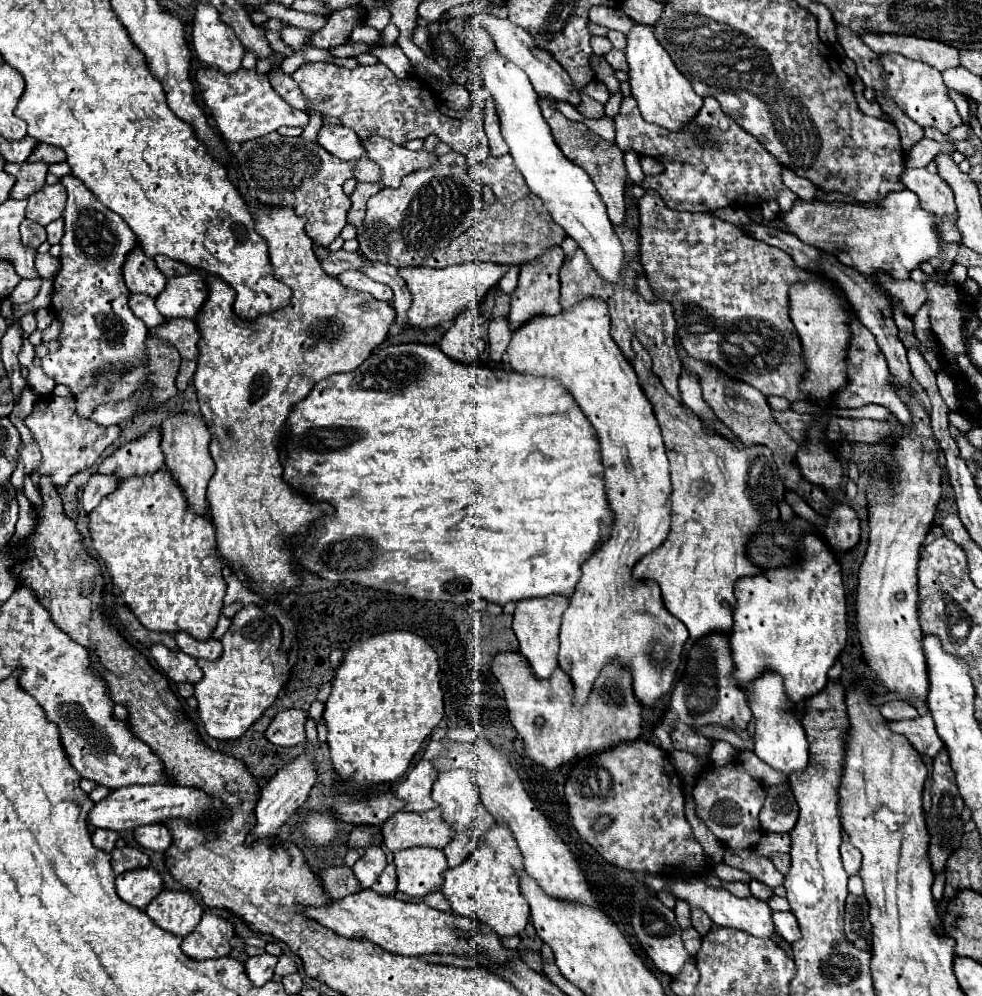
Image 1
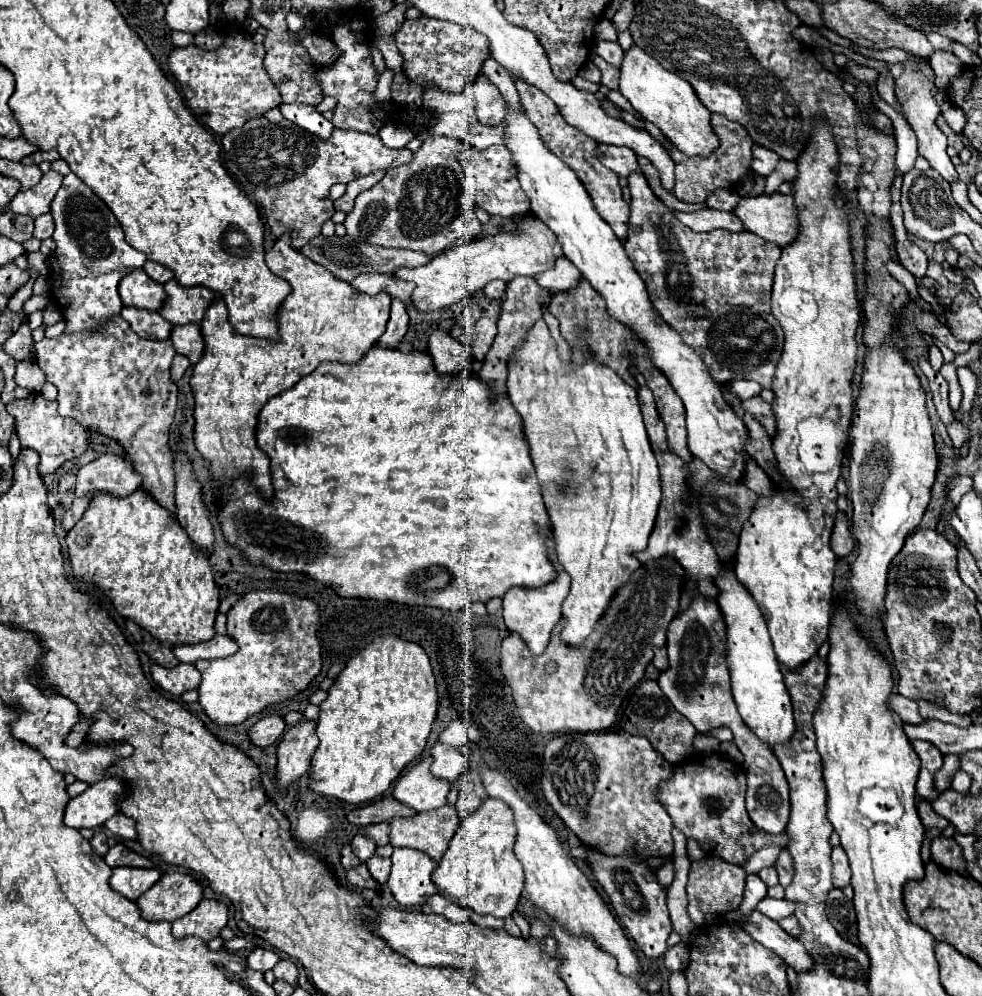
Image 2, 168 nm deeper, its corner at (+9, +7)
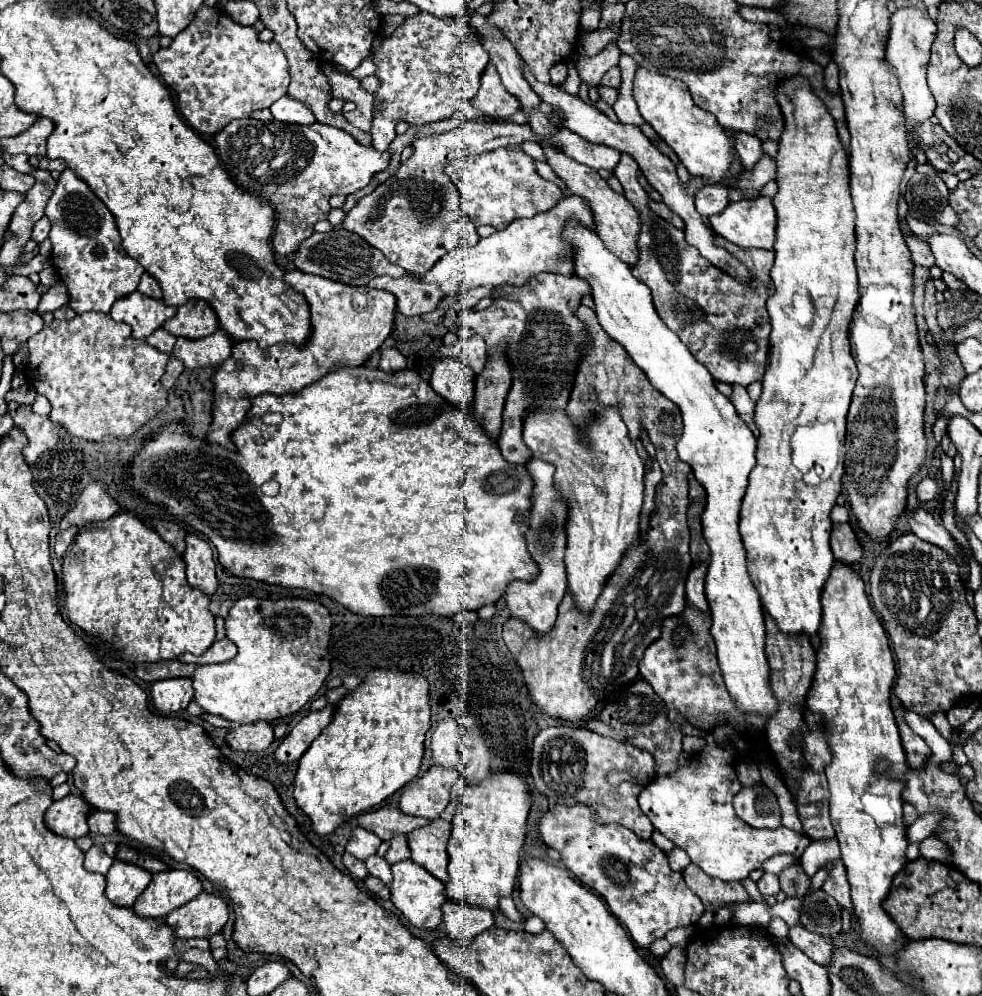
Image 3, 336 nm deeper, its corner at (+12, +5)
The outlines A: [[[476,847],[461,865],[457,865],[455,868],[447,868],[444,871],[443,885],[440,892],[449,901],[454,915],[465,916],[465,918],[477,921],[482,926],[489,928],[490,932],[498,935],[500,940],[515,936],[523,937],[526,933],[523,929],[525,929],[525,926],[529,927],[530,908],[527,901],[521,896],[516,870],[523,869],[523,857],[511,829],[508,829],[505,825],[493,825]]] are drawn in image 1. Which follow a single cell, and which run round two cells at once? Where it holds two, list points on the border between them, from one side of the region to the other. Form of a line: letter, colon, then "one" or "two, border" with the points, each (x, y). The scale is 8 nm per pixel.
A: one

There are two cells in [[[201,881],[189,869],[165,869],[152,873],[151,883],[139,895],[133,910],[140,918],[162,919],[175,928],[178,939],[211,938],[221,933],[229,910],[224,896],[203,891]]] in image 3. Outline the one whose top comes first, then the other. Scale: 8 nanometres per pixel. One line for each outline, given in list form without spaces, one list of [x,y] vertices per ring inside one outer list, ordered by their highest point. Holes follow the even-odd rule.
[[[165,869],[152,873],[151,883],[132,907],[140,918],[163,920],[172,910],[199,896],[203,889],[192,870]]]
[[[201,891],[191,902],[172,910],[163,920],[175,928],[178,939],[211,938],[221,933],[229,910],[224,896]]]

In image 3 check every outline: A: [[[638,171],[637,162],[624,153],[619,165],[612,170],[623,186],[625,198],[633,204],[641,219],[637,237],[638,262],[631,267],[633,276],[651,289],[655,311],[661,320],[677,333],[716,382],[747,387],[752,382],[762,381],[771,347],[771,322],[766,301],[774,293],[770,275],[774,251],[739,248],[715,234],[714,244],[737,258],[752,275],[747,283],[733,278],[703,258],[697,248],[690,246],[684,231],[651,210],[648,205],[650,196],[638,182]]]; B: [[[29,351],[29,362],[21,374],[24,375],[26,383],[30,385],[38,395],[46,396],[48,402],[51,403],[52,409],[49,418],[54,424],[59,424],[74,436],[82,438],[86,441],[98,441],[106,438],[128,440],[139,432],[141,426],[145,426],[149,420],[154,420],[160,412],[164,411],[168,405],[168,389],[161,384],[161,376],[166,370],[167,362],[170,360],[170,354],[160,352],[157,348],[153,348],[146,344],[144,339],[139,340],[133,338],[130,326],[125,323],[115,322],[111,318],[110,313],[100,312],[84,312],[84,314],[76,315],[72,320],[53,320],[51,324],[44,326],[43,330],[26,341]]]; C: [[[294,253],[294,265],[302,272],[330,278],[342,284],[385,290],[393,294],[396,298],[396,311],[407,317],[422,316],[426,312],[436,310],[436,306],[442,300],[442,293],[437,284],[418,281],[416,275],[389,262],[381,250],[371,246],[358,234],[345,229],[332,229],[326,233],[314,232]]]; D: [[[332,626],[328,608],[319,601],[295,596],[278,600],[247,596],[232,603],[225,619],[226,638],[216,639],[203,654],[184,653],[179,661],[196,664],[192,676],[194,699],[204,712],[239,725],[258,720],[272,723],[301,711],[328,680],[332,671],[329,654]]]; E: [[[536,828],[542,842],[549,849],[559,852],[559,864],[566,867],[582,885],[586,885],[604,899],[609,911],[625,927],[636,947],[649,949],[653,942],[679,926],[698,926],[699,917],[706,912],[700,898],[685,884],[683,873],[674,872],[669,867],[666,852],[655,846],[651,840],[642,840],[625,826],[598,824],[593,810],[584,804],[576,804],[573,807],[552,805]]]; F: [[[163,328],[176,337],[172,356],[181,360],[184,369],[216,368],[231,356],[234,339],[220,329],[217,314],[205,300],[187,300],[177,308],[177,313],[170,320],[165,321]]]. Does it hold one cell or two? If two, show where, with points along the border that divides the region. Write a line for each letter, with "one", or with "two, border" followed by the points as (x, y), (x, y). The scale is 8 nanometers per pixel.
A: one
B: one
C: two, border (409, 274), (401, 277), (376, 275), (366, 286)
D: two, border (226, 637), (235, 645), (235, 655), (225, 661), (196, 665)
E: one
F: two, border (219, 329), (197, 339), (180, 335), (176, 337)

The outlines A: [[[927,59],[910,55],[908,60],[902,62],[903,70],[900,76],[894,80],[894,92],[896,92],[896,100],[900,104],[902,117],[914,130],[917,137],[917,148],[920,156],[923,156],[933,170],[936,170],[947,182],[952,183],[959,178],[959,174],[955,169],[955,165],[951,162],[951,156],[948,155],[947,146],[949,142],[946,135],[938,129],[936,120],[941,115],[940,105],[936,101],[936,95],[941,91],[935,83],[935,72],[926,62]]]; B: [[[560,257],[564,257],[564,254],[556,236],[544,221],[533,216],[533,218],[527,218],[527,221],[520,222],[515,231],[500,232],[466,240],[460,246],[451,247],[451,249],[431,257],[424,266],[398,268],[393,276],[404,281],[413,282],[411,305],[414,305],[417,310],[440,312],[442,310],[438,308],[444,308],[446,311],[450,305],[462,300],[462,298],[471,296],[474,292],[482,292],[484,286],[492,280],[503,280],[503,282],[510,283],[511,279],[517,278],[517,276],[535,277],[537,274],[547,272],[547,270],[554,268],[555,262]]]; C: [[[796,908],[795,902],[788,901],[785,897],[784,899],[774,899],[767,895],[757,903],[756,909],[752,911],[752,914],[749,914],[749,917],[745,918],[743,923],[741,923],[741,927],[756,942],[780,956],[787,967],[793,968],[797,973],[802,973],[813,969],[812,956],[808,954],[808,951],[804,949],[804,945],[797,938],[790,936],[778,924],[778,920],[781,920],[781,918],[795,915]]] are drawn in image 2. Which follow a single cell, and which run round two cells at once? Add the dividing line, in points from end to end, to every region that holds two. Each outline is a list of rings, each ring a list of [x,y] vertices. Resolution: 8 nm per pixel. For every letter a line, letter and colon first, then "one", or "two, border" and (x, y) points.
A: one
B: one
C: two, border (755, 909), (766, 915), (777, 921)

